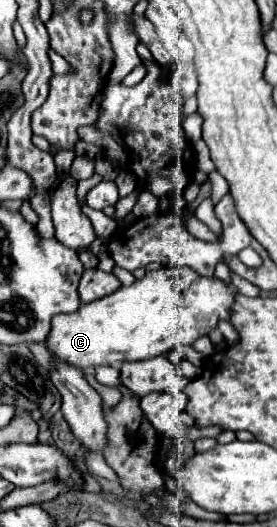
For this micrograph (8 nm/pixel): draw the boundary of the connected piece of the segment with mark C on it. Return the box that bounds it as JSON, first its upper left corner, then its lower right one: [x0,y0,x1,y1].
[47,266,237,373]

